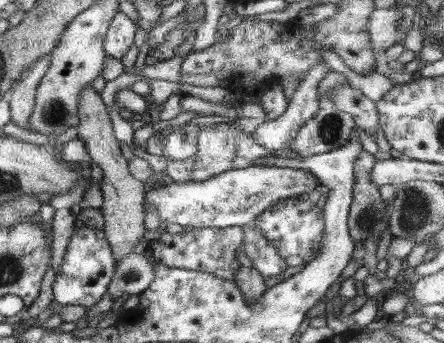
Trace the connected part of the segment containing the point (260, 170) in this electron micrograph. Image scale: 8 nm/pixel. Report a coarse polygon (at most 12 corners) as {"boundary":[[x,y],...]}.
{"boundary":[[251,165],[146,192],[161,222],[249,226],[318,187],[309,171]]}

